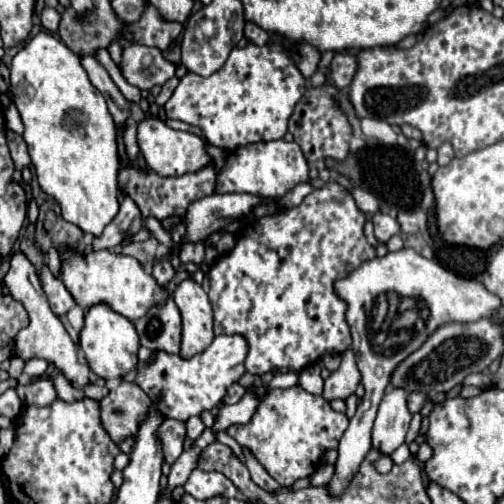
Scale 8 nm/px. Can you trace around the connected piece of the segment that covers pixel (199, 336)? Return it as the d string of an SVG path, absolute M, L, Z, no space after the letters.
M190 278L176 288L174 300L182 314L180 358L188 360L204 348L208 348L208 344L214 340L212 306L202 286L198 286Z

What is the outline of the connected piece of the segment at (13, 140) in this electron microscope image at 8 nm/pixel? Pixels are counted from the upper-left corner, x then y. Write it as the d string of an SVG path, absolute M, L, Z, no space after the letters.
M8 130L8 132L6 132L6 140L8 140L8 148L10 148L10 152L12 152L12 160L14 160L16 170L28 168L28 166L30 166L30 156L28 156L24 138L22 138L20 134Z

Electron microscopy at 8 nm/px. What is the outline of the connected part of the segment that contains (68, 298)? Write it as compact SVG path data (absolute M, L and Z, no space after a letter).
M48 264L40 270L40 282L42 282L42 288L44 288L48 300L50 300L50 308L56 316L64 316L72 306L76 306L68 288L62 284L62 280L58 276L54 276L50 272Z

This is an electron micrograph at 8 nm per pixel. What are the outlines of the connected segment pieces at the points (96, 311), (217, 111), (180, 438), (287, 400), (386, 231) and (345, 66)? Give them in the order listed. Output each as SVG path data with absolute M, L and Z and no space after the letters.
M96 304L86 312L86 324L84 330L80 332L80 348L86 354L90 370L104 380L114 380L114 378L120 380L138 366L140 340L134 324L128 318L112 312L106 304Z
M280 44L234 48L226 64L208 78L188 72L164 104L168 118L202 128L212 146L234 150L252 142L284 138L292 108L306 92L306 80Z
M164 420L160 426L160 442L164 450L164 462L172 464L184 450L184 438L186 438L186 424L180 420Z
M300 386L274 388L256 410L256 416L244 426L228 428L228 434L242 446L250 448L266 472L280 484L292 486L298 478L312 476L326 450L338 448L338 442L348 428L348 418L334 412L322 396L308 394Z
M378 212L378 214L372 216L370 220L372 220L372 224L374 224L374 236L376 236L378 242L388 242L390 236L394 236L394 234L400 232L398 220L396 220L394 216L390 216L390 214Z
M336 54L330 62L330 78L336 88L342 90L348 88L352 82L352 76L356 72L356 58L352 54Z

